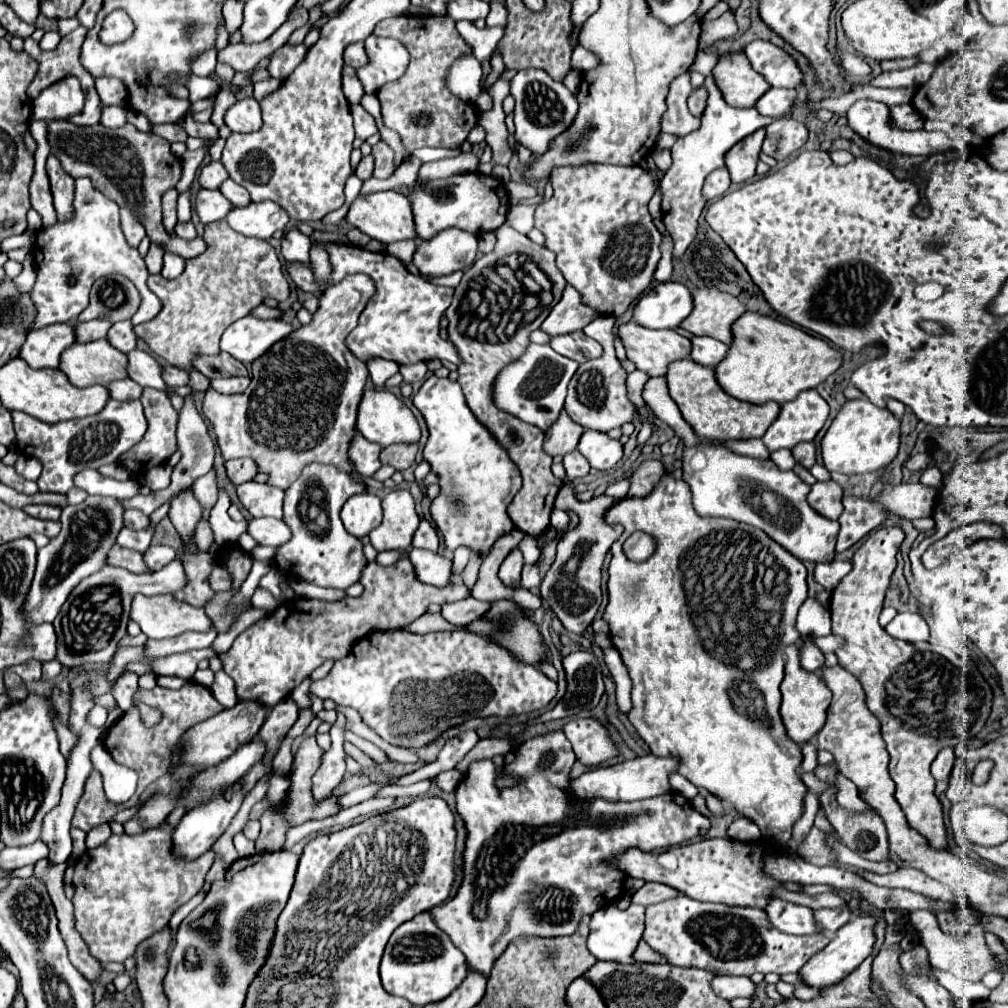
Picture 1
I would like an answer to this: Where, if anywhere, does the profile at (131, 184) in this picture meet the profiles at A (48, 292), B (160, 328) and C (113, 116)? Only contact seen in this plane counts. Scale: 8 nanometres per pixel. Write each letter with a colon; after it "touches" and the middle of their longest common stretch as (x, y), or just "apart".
A: touches (99, 190)
B: touches (200, 252)
C: touches (110, 126)

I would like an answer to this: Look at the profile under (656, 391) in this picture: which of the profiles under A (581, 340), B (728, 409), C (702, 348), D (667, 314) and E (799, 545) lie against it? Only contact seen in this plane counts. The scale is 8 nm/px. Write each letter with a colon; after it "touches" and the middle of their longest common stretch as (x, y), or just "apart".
A: apart
B: touches (679, 409)
C: apart
D: apart
E: touches (692, 445)

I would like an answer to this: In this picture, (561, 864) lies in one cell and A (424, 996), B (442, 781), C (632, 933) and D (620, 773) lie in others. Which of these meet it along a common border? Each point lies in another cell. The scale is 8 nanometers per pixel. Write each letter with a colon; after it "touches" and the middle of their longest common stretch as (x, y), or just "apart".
A: touches (450, 939)
B: touches (459, 782)
C: touches (601, 908)
D: touches (612, 799)

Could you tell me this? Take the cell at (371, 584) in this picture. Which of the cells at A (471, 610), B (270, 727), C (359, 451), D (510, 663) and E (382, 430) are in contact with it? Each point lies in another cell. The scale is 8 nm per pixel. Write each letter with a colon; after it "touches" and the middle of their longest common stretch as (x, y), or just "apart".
A: touches (456, 600)
B: touches (279, 701)
C: apart
D: touches (366, 634)
E: apart

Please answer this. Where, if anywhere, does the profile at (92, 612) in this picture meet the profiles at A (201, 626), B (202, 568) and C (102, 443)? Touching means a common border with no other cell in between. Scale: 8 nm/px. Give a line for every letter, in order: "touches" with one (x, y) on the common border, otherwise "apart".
A: touches (144, 595)
B: touches (184, 575)
C: apart

